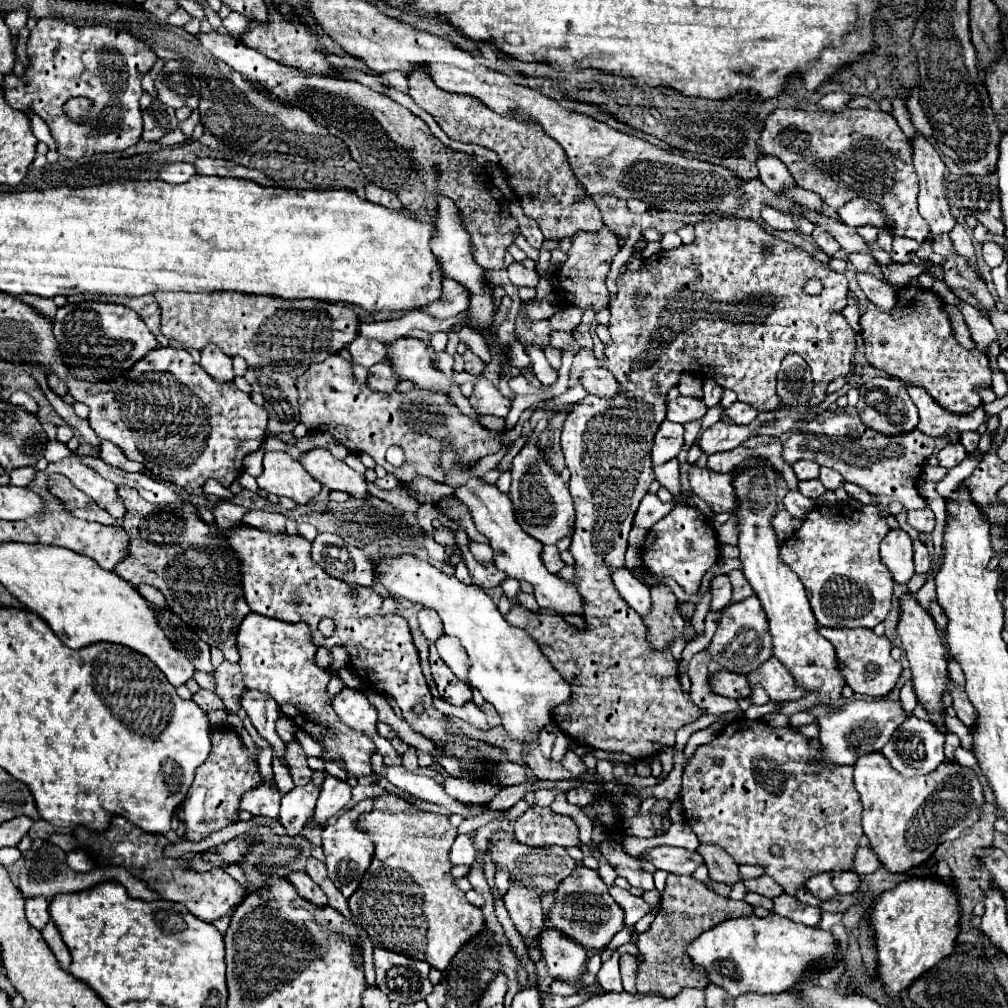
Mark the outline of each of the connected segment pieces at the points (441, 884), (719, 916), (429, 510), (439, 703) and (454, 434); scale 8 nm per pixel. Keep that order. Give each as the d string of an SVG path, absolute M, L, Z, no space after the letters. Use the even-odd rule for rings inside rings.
M399 796L375 798L373 806L371 812L363 812L357 820L357 826L373 840L375 854L359 888L349 898L351 914L367 930L373 946L383 946L445 970L461 944L485 924L481 908L467 902L449 874L453 864L447 856L457 838L457 828L445 816L419 810Z
M667 876L665 884L665 896L663 904L659 908L659 914L655 916L649 930L637 934L633 930L631 942L637 944L639 956L637 960L637 992L655 992L663 994L665 998L673 998L683 988L705 988L709 984L703 970L691 964L689 956L685 954L685 944L697 938L701 932L717 926L723 920L737 918L737 916L749 916L753 914L753 906L747 902L737 902L731 898L723 898L717 892L709 890L703 882L695 880L693 876Z
M424 503L421 504L415 513L419 526L426 532L431 531L433 528L433 521L440 520L444 526L448 526L452 530L456 530L457 526L451 522L446 516L440 515L433 504Z
M435 698L435 700L433 700L433 706L435 706L439 712L443 712L443 714L447 714L447 716L457 716L457 718L461 718L461 720L467 720L467 722L471 722L471 724L477 726L477 728L483 728L483 730L489 728L483 710L481 710L479 706L475 706L473 702L467 702L467 704L463 704L463 706L451 706L449 702L443 702L441 698Z
M331 354L331 358L319 364L311 364L295 378L295 386L299 390L299 416L305 426L329 432L349 450L367 452L387 472L395 474L399 482L409 482L415 476L429 476L435 482L443 482L445 472L439 468L439 450L445 444L457 448L463 464L475 464L479 458L495 454L501 448L497 432L487 430L461 414L445 394L427 390L409 390L405 394L373 392L353 378L351 362L339 354ZM391 444L401 446L405 452L405 464L401 468L395 468L385 460L385 452Z

